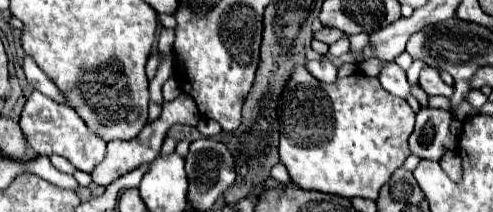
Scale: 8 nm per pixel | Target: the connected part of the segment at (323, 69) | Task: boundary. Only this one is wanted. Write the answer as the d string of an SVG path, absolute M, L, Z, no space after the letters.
M310 60L306 68L310 70L312 76L316 76L322 82L334 82L338 74L338 66L332 64L330 60Z

